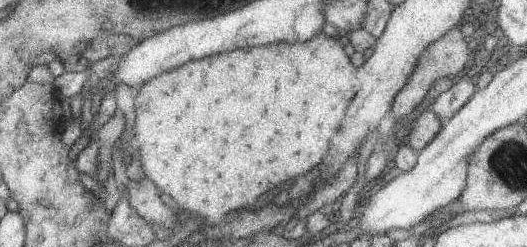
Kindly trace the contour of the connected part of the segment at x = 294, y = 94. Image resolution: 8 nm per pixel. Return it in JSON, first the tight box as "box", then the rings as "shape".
{"box":[132,33,360,218],"shape":[[[321,33],[314,39],[304,43],[275,43],[263,45],[260,47],[247,47],[235,49],[222,54],[204,57],[194,62],[186,62],[170,72],[164,72],[156,78],[143,84],[134,95],[134,104],[136,107],[136,124],[132,135],[134,136],[134,146],[140,150],[142,156],[142,168],[160,194],[167,194],[172,197],[178,206],[184,210],[208,218],[208,216],[220,216],[228,214],[240,208],[249,208],[258,200],[260,194],[266,190],[281,185],[280,182],[286,183],[288,180],[295,180],[296,177],[306,174],[313,170],[322,158],[326,156],[332,138],[340,132],[342,120],[346,117],[346,112],[350,104],[357,99],[360,91],[360,82],[356,77],[357,69],[352,65],[351,58],[344,51],[344,44],[339,38],[331,38]]]}

